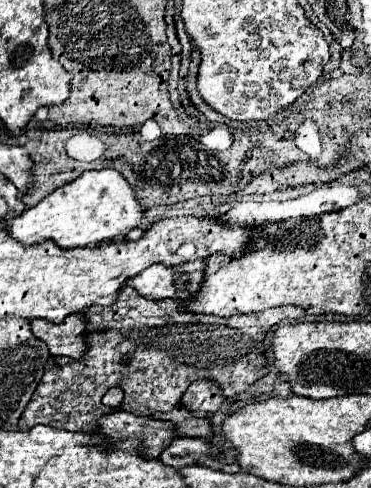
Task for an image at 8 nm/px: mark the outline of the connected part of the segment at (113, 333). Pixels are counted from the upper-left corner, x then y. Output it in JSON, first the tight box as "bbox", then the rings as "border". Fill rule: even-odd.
{"bbox":[18,286,306,432],"border":[[[126,286],[118,302],[106,308],[88,308],[86,320],[88,320],[88,352],[76,360],[74,364],[52,364],[46,368],[36,392],[32,394],[32,400],[28,402],[26,410],[22,412],[18,420],[20,430],[30,430],[36,424],[46,424],[62,430],[72,432],[92,432],[98,428],[98,420],[110,412],[124,410],[132,412],[136,416],[152,416],[156,412],[170,412],[180,398],[184,396],[186,388],[198,380],[198,378],[210,378],[222,386],[222,394],[226,398],[234,398],[236,394],[248,390],[256,380],[264,378],[268,374],[266,364],[266,348],[264,338],[270,330],[276,328],[282,320],[296,320],[306,314],[300,306],[280,306],[258,314],[238,314],[230,318],[210,316],[210,314],[194,314],[182,308],[184,302],[180,300],[146,300],[142,298],[134,288]],[[124,354],[136,354],[130,358],[130,364],[122,364]],[[110,388],[122,388],[124,400],[118,408],[110,408],[102,404],[102,396]]]}

